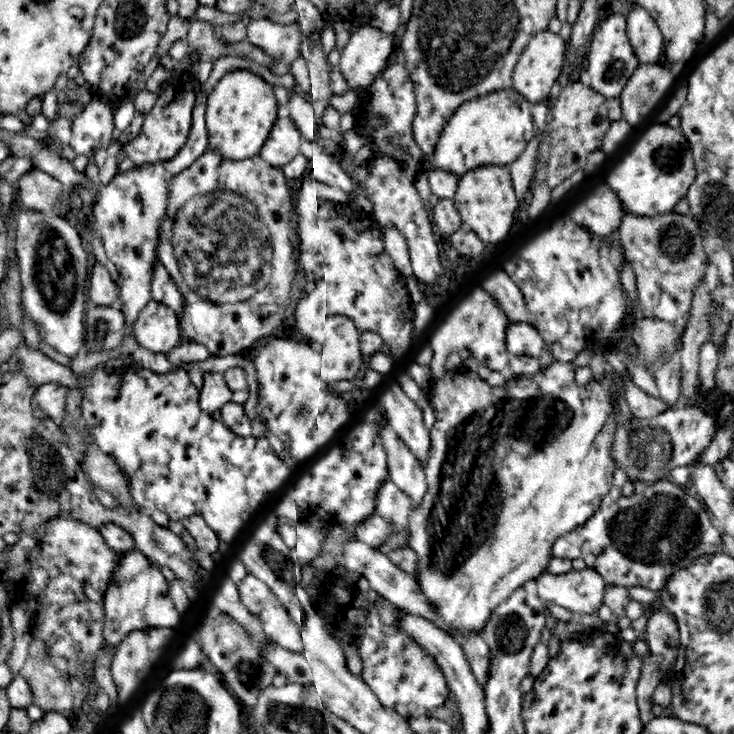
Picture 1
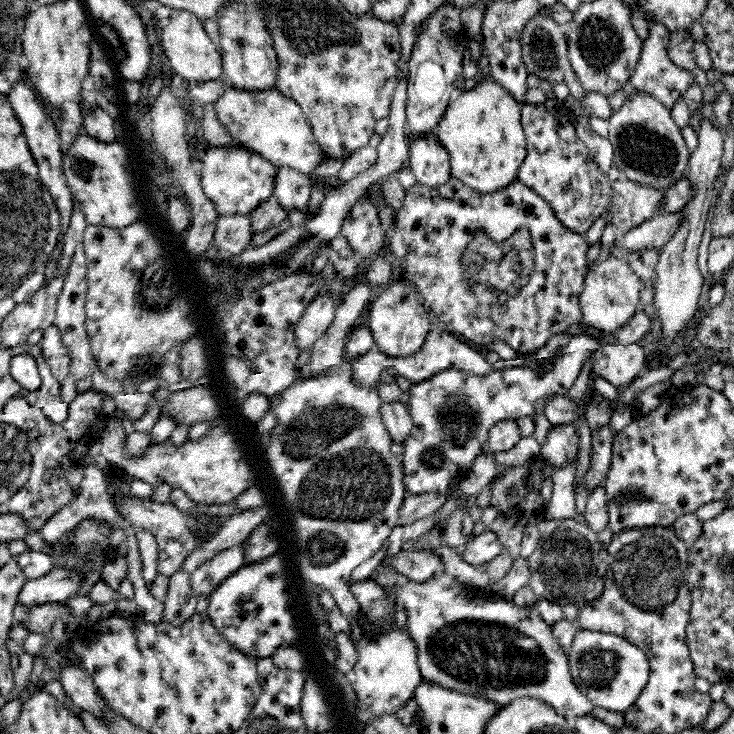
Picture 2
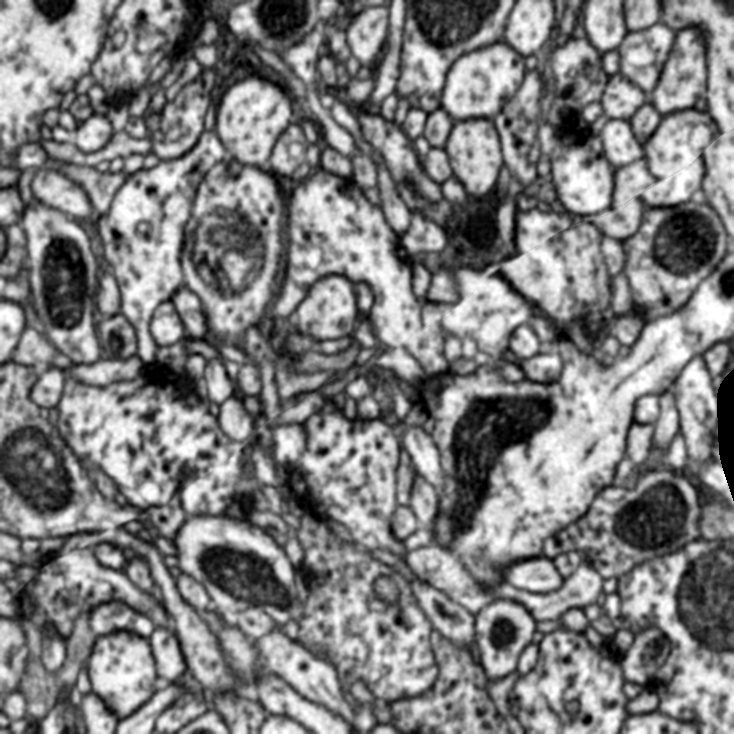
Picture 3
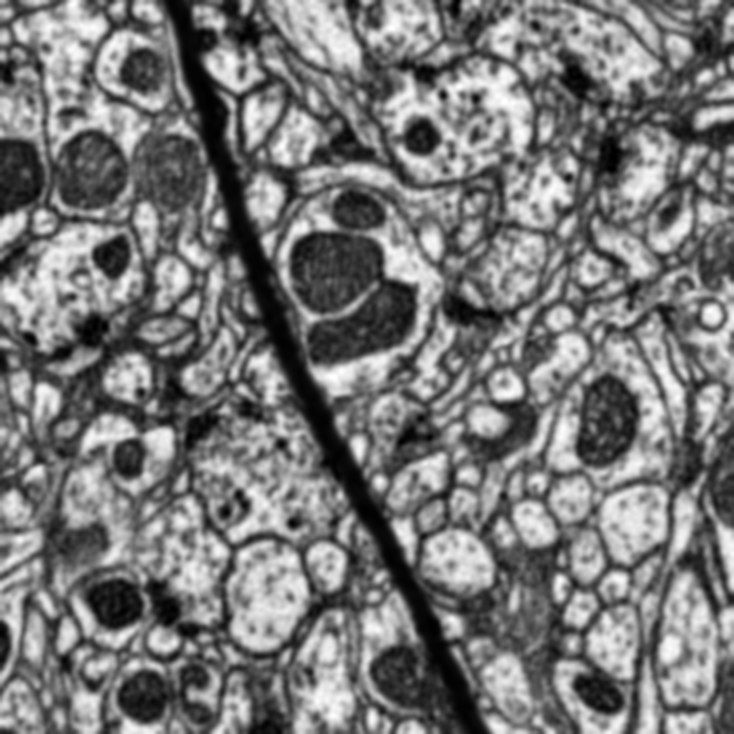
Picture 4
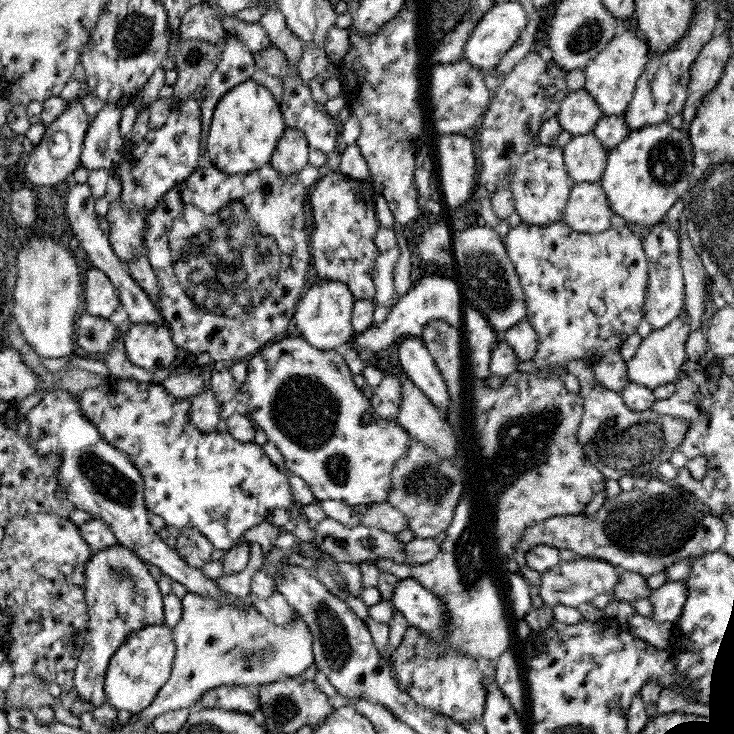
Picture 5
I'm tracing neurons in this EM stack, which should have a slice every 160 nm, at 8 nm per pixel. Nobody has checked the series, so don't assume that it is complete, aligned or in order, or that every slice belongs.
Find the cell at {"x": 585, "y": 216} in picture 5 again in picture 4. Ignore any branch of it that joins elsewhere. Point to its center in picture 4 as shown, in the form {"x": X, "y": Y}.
{"x": 570, "y": 498}

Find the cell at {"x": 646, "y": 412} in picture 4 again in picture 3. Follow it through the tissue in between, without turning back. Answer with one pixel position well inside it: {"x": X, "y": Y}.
{"x": 562, "y": 273}

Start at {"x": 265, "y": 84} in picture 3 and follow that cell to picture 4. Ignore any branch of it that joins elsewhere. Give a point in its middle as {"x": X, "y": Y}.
{"x": 269, "y": 597}

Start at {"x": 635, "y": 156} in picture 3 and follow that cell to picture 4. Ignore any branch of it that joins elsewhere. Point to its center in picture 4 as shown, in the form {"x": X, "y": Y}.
{"x": 587, "y": 561}

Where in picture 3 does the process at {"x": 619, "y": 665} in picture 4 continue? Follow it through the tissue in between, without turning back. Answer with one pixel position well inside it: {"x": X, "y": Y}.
{"x": 643, "y": 53}

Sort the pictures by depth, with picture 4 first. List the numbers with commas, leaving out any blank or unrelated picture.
4, 2, 5, 1, 3

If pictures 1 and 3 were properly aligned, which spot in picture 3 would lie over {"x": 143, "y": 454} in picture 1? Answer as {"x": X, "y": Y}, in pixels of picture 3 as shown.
{"x": 145, "y": 457}

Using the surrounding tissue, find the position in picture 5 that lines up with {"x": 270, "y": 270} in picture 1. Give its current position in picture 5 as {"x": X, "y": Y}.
{"x": 275, "y": 277}

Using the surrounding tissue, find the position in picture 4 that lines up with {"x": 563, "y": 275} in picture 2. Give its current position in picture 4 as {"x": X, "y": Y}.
{"x": 188, "y": 461}

